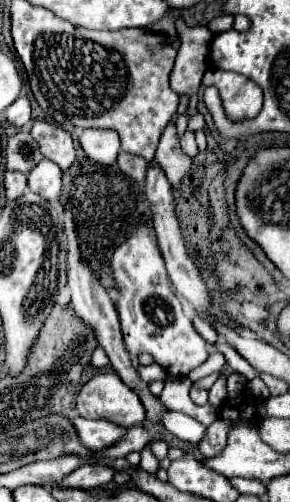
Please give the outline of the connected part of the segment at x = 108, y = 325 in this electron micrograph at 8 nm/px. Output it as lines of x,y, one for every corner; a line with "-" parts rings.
64,209
64,221
66,221
66,233
68,233
68,263
70,263
70,275
68,275
68,287
72,293
72,307
76,311
76,315
92,329
92,333
96,335
98,343
104,347
106,355
110,357
110,365
116,369
116,373
120,375
120,379
138,393
140,401
146,407
146,417
150,421
160,423
160,415
164,411
164,405
148,391
148,385
138,377
136,367
134,367
134,359
130,357
130,353
126,351
124,343
122,343
122,333
120,333
120,323
118,323
118,313
114,309
114,301
110,299
108,291
96,281
96,277
92,275
90,267
84,265
80,261
80,249
78,249
78,239
76,239
76,227
74,227
74,219
70,209

